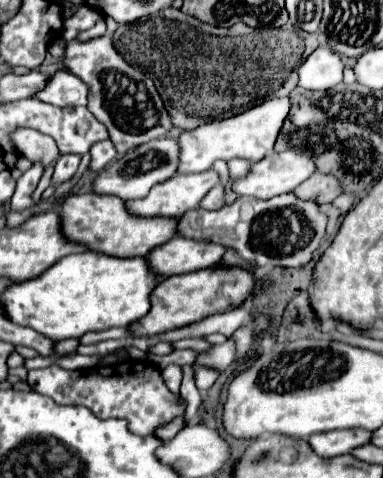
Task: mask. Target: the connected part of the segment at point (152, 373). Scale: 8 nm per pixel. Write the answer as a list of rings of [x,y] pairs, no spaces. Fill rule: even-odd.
[[[126,360],[110,366],[94,366],[86,370],[64,370],[58,366],[48,366],[42,370],[28,372],[28,384],[34,392],[52,398],[62,406],[86,406],[98,418],[124,418],[128,430],[138,436],[150,436],[156,428],[182,416],[186,410],[186,400],[180,394],[172,394],[160,370],[148,360]]]

